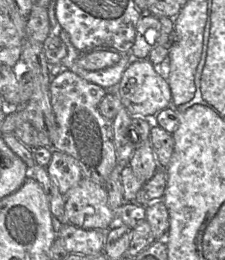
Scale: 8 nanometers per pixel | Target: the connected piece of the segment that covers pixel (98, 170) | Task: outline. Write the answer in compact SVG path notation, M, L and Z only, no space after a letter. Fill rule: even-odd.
M70 69L54 70L50 81L51 105L57 126L56 140L52 141L51 148L73 157L83 178L103 186L117 165L113 121L99 111L99 103L107 92L105 88L81 78Z

